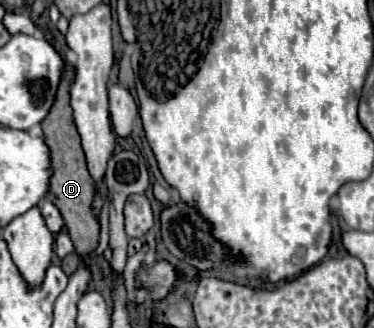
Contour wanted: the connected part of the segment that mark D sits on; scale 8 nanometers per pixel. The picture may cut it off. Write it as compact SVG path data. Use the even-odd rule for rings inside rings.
M65 65L65 75L61 75L61 87L57 87L57 99L49 111L49 115L41 121L45 143L49 143L49 157L53 159L53 175L49 179L49 201L53 201L65 221L65 227L69 231L69 237L73 239L75 251L79 255L91 253L97 247L99 241L99 223L95 215L91 213L91 201L93 201L93 179L85 165L85 155L79 143L79 133L73 123L73 113L69 105L69 85L73 81L73 69Z

